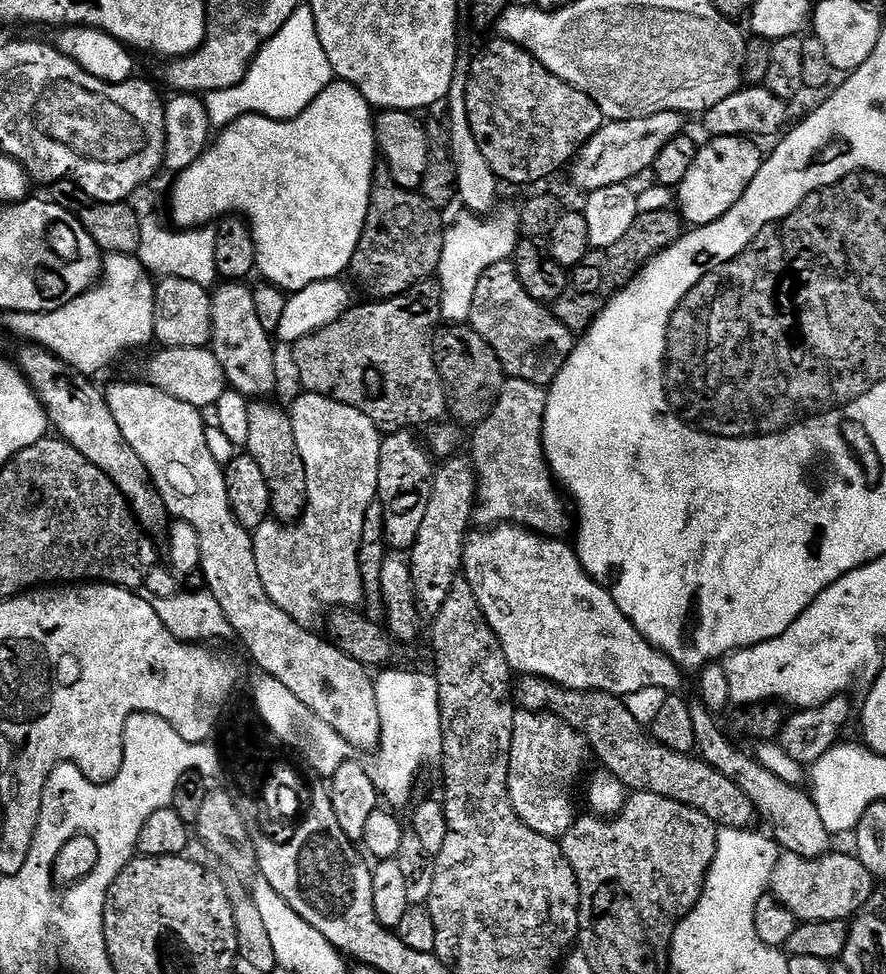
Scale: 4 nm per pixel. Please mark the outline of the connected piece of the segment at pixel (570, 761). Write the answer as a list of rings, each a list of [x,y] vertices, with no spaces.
[[[517,711],[508,755],[508,800],[523,824],[543,836],[563,838],[577,819],[572,791],[590,761],[585,740],[565,720],[547,712]]]

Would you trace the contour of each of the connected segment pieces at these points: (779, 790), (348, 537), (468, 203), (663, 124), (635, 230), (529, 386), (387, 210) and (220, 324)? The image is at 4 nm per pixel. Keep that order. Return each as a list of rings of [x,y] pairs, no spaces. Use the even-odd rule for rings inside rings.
[[[694,702],[689,705],[691,714],[691,726],[694,728],[695,746],[694,750],[701,759],[724,774],[726,778],[730,778],[739,787],[740,790],[754,803],[759,819],[770,825],[771,835],[777,845],[784,851],[796,854],[807,860],[818,860],[826,853],[831,851],[830,840],[832,834],[828,832],[819,817],[818,808],[814,805],[811,795],[801,787],[796,788],[790,786],[786,782],[782,782],[780,778],[773,775],[770,771],[761,767],[759,763],[749,753],[748,755],[736,750],[733,744],[728,740],[727,736],[718,728],[717,719],[707,710],[701,702]]]
[[[301,391],[300,397],[293,402],[290,407],[290,415],[292,425],[294,426],[294,442],[298,442],[298,454],[302,458],[302,466],[306,470],[306,498],[304,503],[304,512],[299,520],[295,522],[281,522],[275,518],[269,518],[259,524],[259,526],[251,533],[252,545],[254,546],[254,562],[258,562],[258,578],[262,578],[262,586],[266,590],[268,600],[274,602],[274,606],[278,606],[284,611],[291,620],[297,620],[299,624],[312,626],[316,619],[323,617],[325,613],[333,608],[353,608],[363,601],[364,583],[362,582],[362,574],[358,566],[358,546],[361,542],[362,526],[366,510],[371,504],[377,503],[376,491],[378,490],[378,458],[380,457],[380,442],[382,432],[378,425],[370,418],[366,418],[366,414],[362,414],[362,410],[358,410],[354,406],[346,406],[337,400],[331,400],[328,396],[322,394],[314,394],[313,392]]]
[[[464,54],[457,55],[454,78],[452,79],[452,85],[448,91],[446,101],[446,107],[448,107],[446,119],[450,126],[446,143],[452,147],[450,157],[453,166],[456,168],[456,196],[458,197],[459,203],[464,203],[465,206],[468,207],[465,209],[467,209],[469,213],[484,218],[497,211],[496,186],[498,187],[498,179],[494,174],[494,170],[490,168],[489,163],[487,163],[482,154],[479,153],[478,144],[476,144],[474,140],[474,134],[471,133],[470,122],[467,118],[466,102],[469,71],[469,57],[464,57]]]
[[[663,112],[650,114],[646,118],[605,123],[577,153],[570,168],[573,182],[584,194],[602,190],[603,187],[632,182],[635,176],[647,173],[651,169],[654,158],[658,158],[666,142],[685,131],[684,120],[685,117],[679,112]]]
[[[672,210],[642,212],[630,226],[628,233],[614,245],[589,250],[579,266],[571,269],[566,290],[556,299],[554,311],[558,319],[573,334],[587,332],[605,304],[634,277],[640,275],[640,270],[645,264],[648,264],[662,250],[666,250],[671,244],[680,240],[682,235],[680,224],[682,225],[681,217]]]
[[[508,378],[488,417],[481,424],[475,425],[470,459],[476,471],[474,520],[481,529],[487,530],[497,524],[517,524],[529,532],[542,530],[542,536],[546,537],[546,530],[556,528],[556,512],[560,526],[562,510],[566,506],[556,508],[559,500],[554,500],[554,490],[558,485],[548,466],[548,459],[544,457],[544,410],[547,401],[548,393],[541,385]]]
[[[377,167],[376,175],[372,177],[372,193],[366,214],[366,226],[358,242],[358,250],[352,259],[350,276],[353,276],[366,291],[373,292],[373,297],[376,298],[397,296],[410,290],[415,284],[435,277],[440,271],[446,231],[445,221],[440,221],[440,216],[441,213],[432,208],[419,191],[398,186],[387,168]]]
[[[224,282],[212,297],[212,339],[210,347],[224,371],[224,379],[231,391],[240,392],[249,398],[268,398],[276,388],[276,352],[272,349],[273,337],[262,330],[262,321],[258,318],[252,297],[252,288],[244,282]]]

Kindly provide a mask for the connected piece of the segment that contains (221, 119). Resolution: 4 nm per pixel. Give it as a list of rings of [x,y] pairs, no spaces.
[[[311,7],[294,10],[286,18],[286,26],[274,34],[260,48],[260,53],[248,65],[242,82],[226,90],[214,90],[203,97],[206,114],[210,114],[213,129],[230,126],[243,116],[265,116],[271,120],[293,120],[326,86],[332,83],[334,73],[322,50]]]

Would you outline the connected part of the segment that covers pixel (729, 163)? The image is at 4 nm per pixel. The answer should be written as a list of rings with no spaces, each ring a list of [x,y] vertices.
[[[713,136],[709,144],[699,149],[694,158],[694,166],[682,178],[674,200],[678,212],[689,225],[709,224],[722,218],[735,206],[738,198],[746,194],[746,186],[754,182],[754,174],[758,174],[762,163],[762,152],[755,139],[743,136]]]

